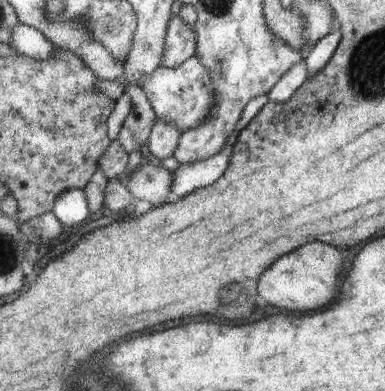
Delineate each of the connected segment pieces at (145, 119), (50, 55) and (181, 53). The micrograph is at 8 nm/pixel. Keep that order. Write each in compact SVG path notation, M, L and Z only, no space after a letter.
M145 95L145 106L141 110L134 108L129 112L129 116L131 117L131 126L123 124L118 139L123 148L131 154L137 149L143 150L143 146L148 144L157 116L147 95Z
M21 24L14 28L11 46L18 53L40 61L52 61L56 56L56 46L31 25Z
M180 14L172 15L166 41L166 52L162 60L163 67L181 66L194 56L195 33Z

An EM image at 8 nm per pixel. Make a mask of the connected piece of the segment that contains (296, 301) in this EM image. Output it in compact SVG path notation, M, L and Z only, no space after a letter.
M311 242L271 264L257 280L257 294L271 306L279 306L289 312L311 312L327 306L335 298L341 266L343 262L335 248Z

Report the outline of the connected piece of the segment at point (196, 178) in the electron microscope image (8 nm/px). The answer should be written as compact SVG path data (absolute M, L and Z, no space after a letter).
M230 143L224 144L216 155L205 160L198 160L191 164L179 164L172 172L170 195L173 199L182 199L197 188L209 186L219 180L227 168L227 161L231 154Z

